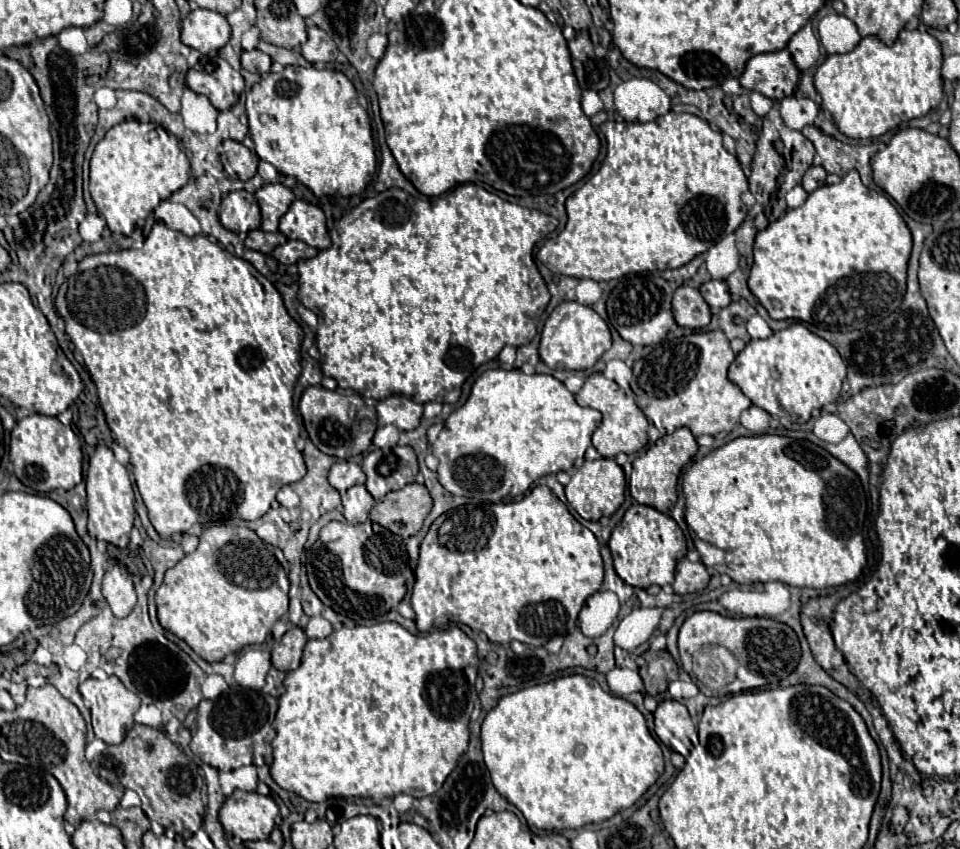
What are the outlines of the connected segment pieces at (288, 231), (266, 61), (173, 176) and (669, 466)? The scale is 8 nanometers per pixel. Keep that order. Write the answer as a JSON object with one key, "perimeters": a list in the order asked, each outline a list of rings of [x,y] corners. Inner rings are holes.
{"perimeters":[[[[303,199],[293,201],[289,211],[281,217],[279,231],[287,239],[301,239],[315,249],[327,249],[331,239],[325,225],[325,213]]],[[[251,49],[251,51],[243,51],[241,55],[241,65],[243,69],[251,71],[251,73],[269,73],[269,67],[271,67],[271,57],[265,55],[263,51],[259,49]]],[[[123,121],[107,131],[107,135],[95,145],[91,157],[91,179],[89,191],[97,205],[99,215],[107,221],[107,227],[117,235],[133,235],[135,229],[143,229],[147,215],[165,199],[169,199],[175,191],[185,187],[189,181],[189,159],[171,133],[167,133],[161,125],[141,123],[141,121]]],[[[687,427],[677,429],[671,435],[663,435],[657,439],[641,457],[633,461],[633,473],[629,477],[629,491],[631,497],[643,505],[655,507],[661,513],[667,513],[677,503],[677,479],[685,463],[691,461],[691,457],[697,453],[699,445],[693,437],[693,433]]]]}

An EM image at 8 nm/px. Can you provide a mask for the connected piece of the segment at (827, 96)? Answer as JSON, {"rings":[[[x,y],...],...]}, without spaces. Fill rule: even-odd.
{"rings":[[[903,29],[891,47],[881,43],[877,37],[865,37],[853,51],[829,55],[815,71],[815,87],[823,99],[823,109],[833,115],[833,121],[841,133],[855,139],[879,137],[897,127],[903,119],[925,117],[939,107],[943,97],[942,62],[941,45],[935,37],[931,37],[927,31],[921,33],[917,29]]]}

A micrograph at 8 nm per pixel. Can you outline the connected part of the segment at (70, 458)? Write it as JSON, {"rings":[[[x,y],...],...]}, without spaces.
{"rings":[[[35,413],[19,419],[11,431],[9,459],[17,479],[39,493],[49,493],[53,489],[73,489],[83,479],[81,443],[73,429],[63,425],[57,417]]]}

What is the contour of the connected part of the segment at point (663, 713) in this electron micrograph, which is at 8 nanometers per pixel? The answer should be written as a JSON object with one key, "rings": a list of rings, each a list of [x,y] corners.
{"rings":[[[665,699],[653,712],[654,731],[660,742],[687,757],[690,750],[683,740],[697,738],[696,725],[689,717],[689,711],[683,703],[675,699]]]}

